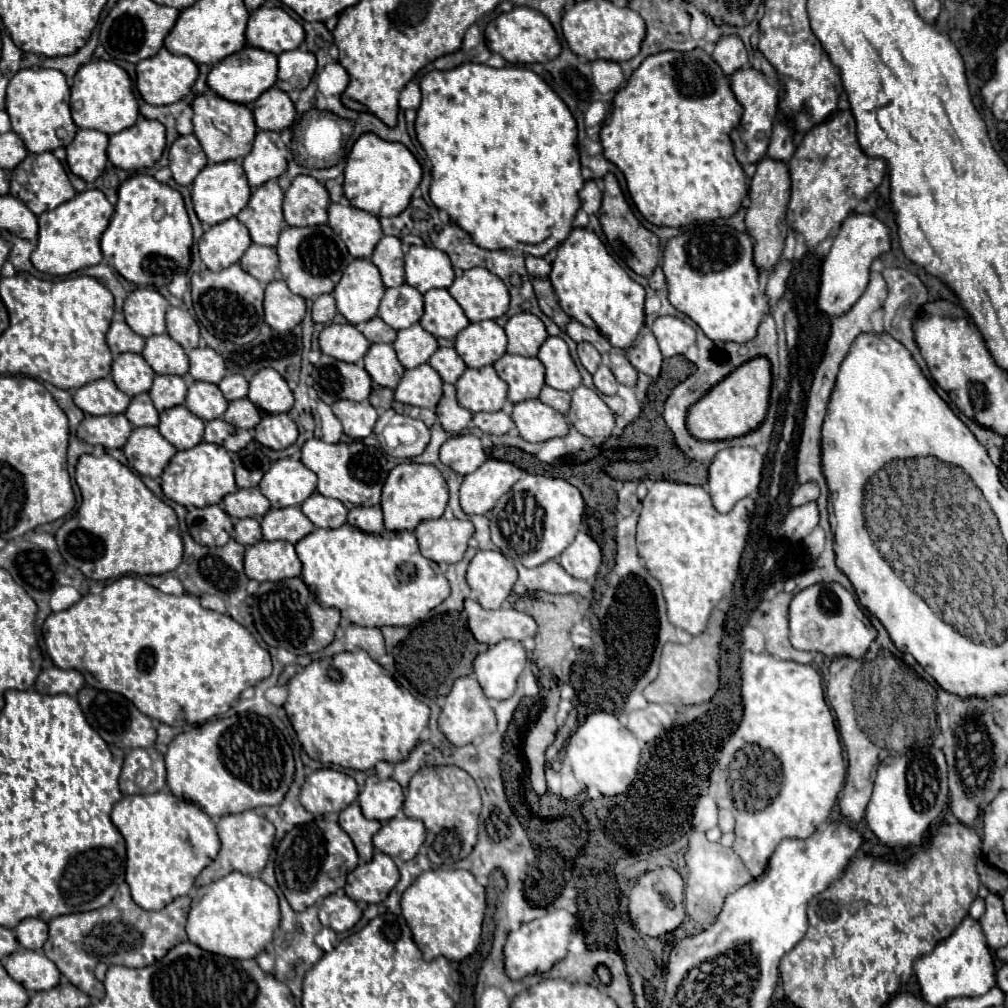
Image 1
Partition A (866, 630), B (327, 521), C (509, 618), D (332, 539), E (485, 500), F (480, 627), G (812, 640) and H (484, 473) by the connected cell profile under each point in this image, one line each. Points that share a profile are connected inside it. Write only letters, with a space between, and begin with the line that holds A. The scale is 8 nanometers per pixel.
A G
B
C F
D
E H

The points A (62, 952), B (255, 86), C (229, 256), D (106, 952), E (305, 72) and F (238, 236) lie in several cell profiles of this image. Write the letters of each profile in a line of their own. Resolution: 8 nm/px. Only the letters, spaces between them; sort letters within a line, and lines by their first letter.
A D
B
C F
E

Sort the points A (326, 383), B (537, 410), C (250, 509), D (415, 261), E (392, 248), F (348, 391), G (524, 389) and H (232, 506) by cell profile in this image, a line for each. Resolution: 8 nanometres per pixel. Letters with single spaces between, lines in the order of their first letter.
A F
B
C H
D
E
G

